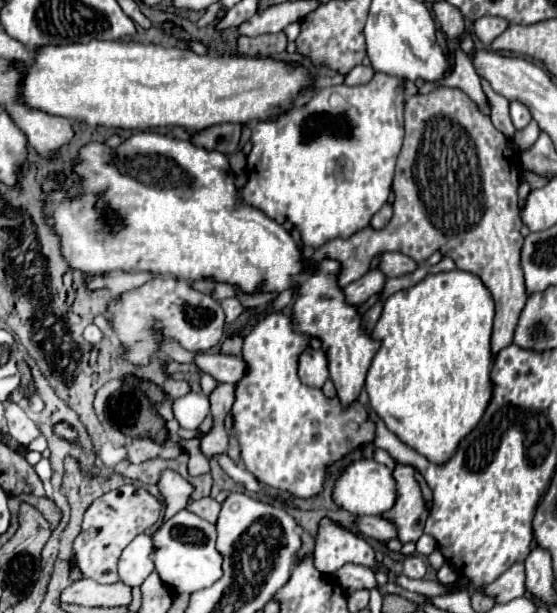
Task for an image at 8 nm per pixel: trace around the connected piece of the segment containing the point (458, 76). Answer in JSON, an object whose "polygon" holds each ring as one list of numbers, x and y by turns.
{"polygon":[[443,34,443,38,447,42,449,54,455,58,455,70,449,78,443,78,437,86,461,88,467,96,471,96,471,100,475,100,475,104,479,104,479,108,483,108,483,112,487,112,487,116,491,116,491,106,489,106,489,100,481,88,479,74,475,72,475,66,471,64,471,60,459,48,459,38,449,38,447,34]]}

